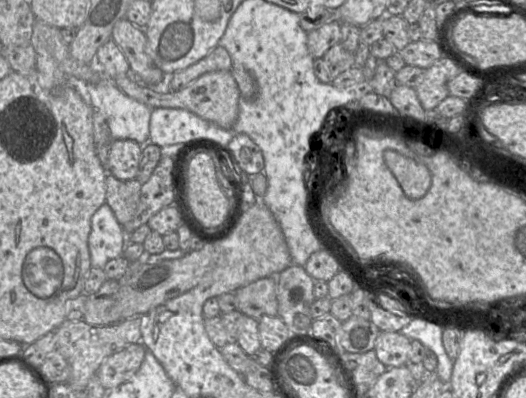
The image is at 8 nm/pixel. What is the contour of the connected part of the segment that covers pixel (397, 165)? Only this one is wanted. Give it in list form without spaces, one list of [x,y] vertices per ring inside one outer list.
[[[393,149],[384,150],[383,159],[408,198],[418,200],[428,192],[432,176],[425,164]]]

